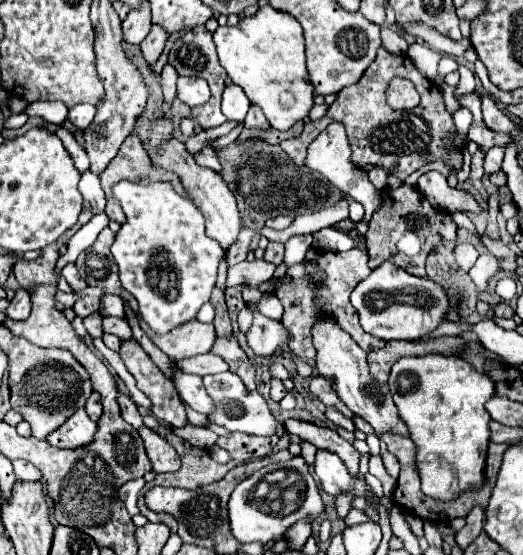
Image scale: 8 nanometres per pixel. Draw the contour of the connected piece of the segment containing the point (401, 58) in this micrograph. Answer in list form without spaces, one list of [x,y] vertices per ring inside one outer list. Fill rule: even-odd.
[[[379,48],[375,62],[367,68],[363,78],[357,84],[343,88],[343,92],[337,94],[335,102],[329,106],[327,114],[321,120],[305,122],[303,134],[281,142],[281,148],[287,152],[287,156],[291,156],[291,160],[295,164],[303,166],[307,146],[331,122],[341,122],[347,128],[347,136],[349,136],[351,148],[353,148],[353,160],[365,172],[369,172],[373,168],[385,168],[385,170],[389,170],[389,176],[397,176],[397,178],[405,180],[405,176],[409,176],[411,172],[415,172],[417,168],[421,168],[423,164],[433,162],[433,160],[443,160],[449,166],[453,166],[455,170],[461,170],[461,166],[463,166],[463,158],[459,152],[447,154],[443,150],[443,138],[451,136],[455,126],[453,126],[451,114],[445,110],[441,90],[437,88],[437,84],[431,84],[431,80],[427,80],[415,68],[415,64],[411,62],[411,58],[407,54],[395,56],[395,54],[389,54],[385,48]],[[395,76],[415,82],[415,86],[421,94],[421,104],[417,108],[413,108],[413,110],[387,108],[385,90],[387,90],[387,84],[391,82],[391,78],[395,78]]]

